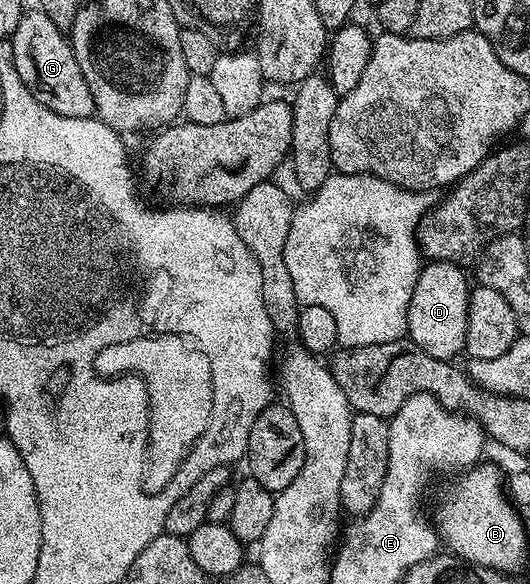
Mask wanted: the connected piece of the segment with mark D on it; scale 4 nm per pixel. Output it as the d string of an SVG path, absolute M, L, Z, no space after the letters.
M431 260L421 265L416 286L408 306L406 330L408 338L424 354L432 354L437 360L453 361L454 356L462 356L468 334L468 302L471 285L466 284L466 276L457 264L443 260Z

